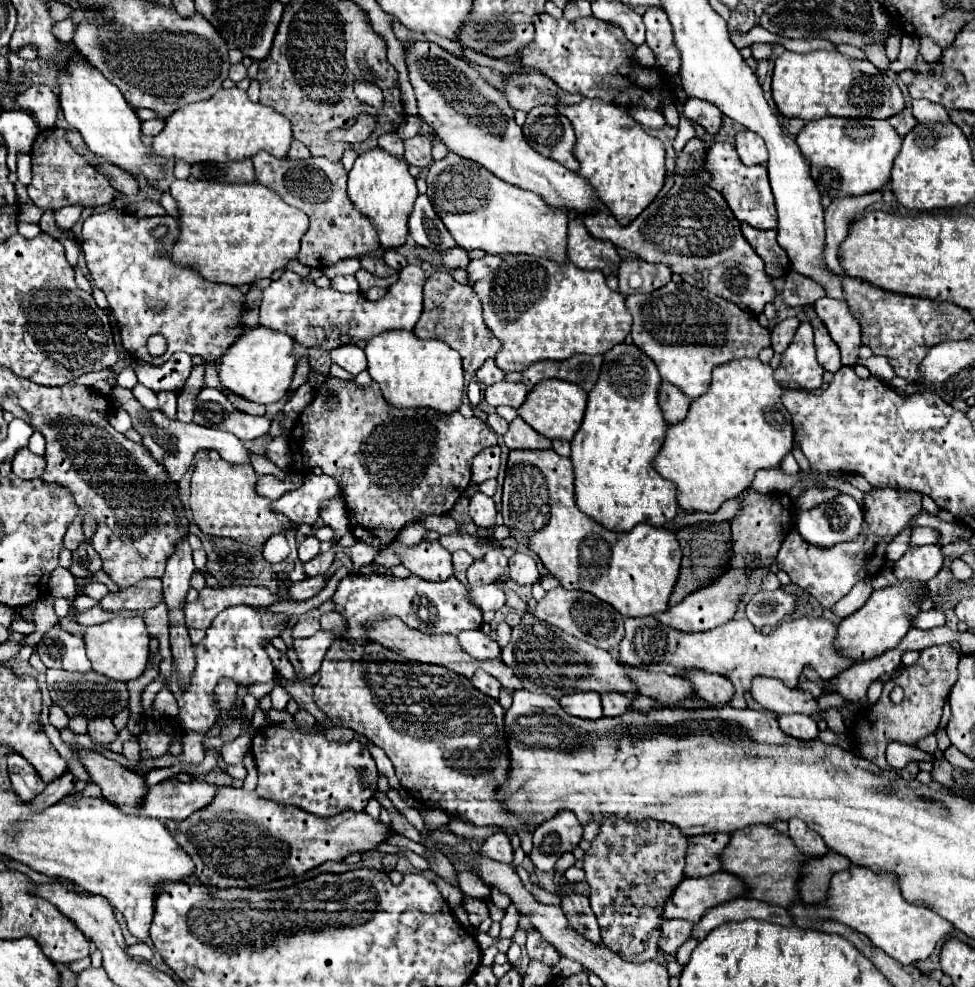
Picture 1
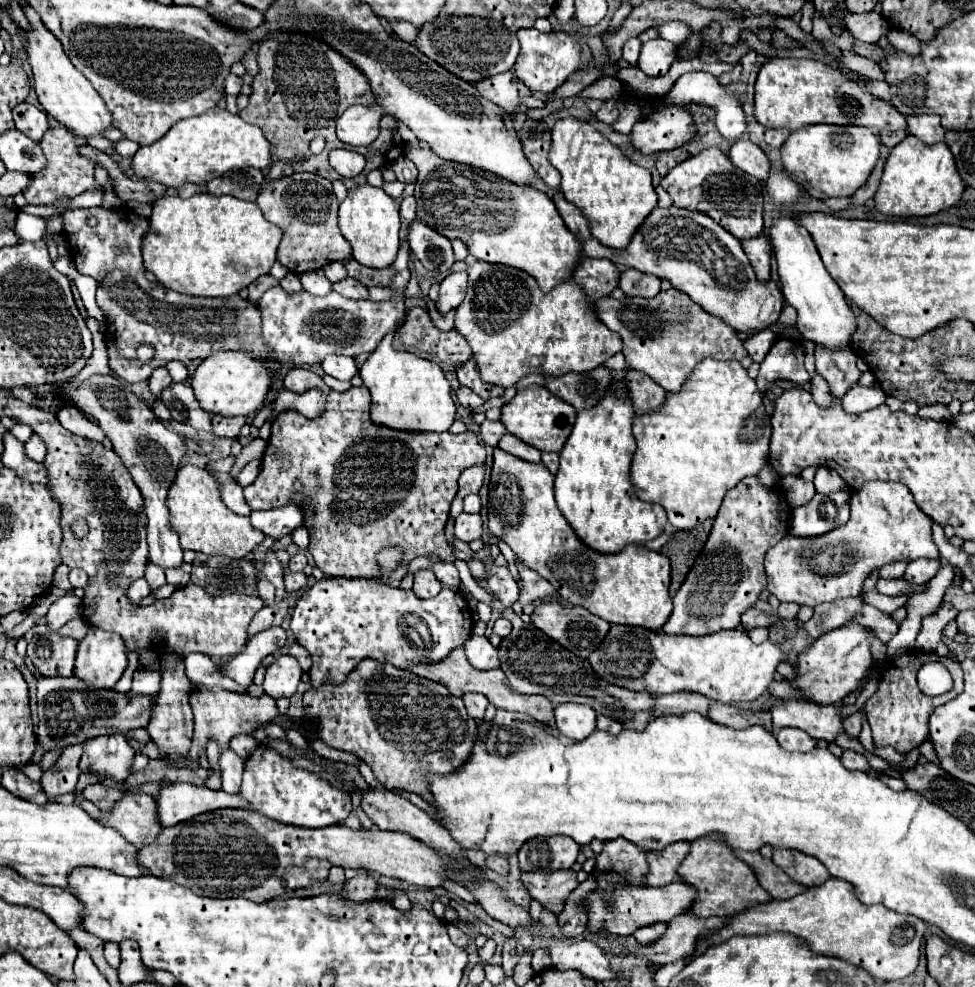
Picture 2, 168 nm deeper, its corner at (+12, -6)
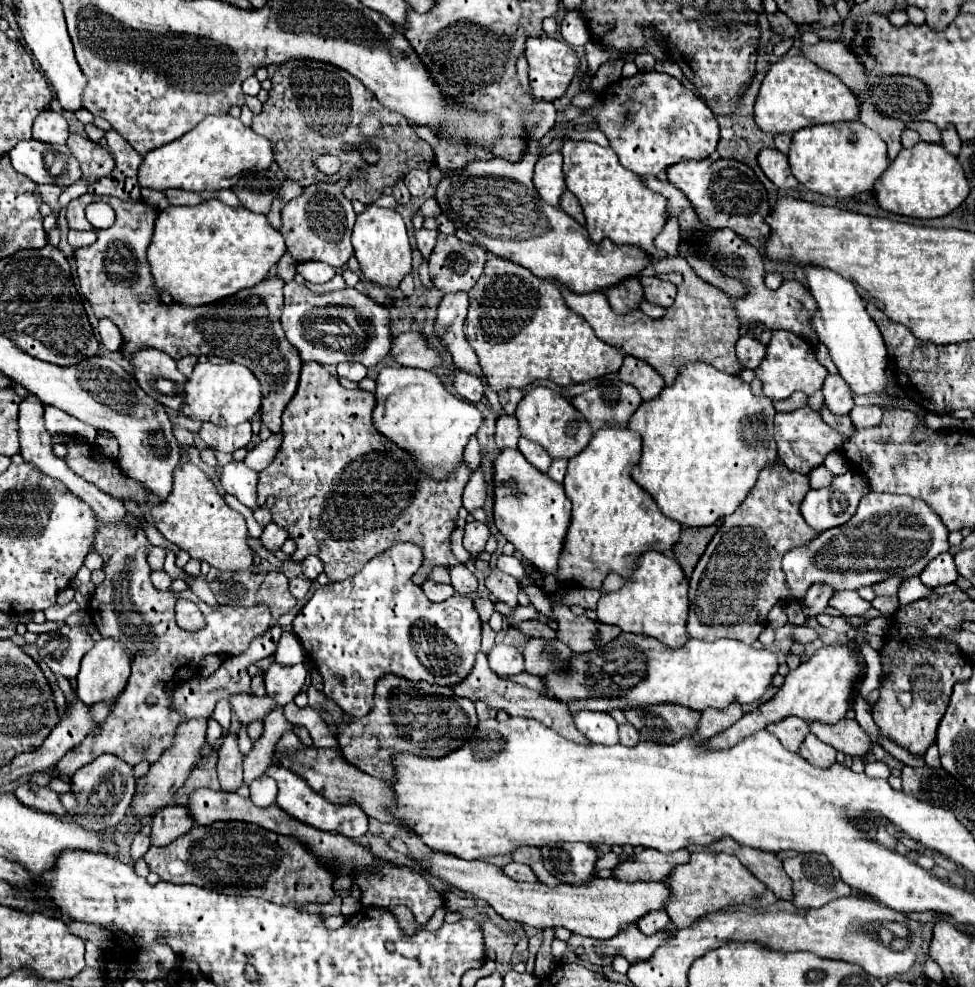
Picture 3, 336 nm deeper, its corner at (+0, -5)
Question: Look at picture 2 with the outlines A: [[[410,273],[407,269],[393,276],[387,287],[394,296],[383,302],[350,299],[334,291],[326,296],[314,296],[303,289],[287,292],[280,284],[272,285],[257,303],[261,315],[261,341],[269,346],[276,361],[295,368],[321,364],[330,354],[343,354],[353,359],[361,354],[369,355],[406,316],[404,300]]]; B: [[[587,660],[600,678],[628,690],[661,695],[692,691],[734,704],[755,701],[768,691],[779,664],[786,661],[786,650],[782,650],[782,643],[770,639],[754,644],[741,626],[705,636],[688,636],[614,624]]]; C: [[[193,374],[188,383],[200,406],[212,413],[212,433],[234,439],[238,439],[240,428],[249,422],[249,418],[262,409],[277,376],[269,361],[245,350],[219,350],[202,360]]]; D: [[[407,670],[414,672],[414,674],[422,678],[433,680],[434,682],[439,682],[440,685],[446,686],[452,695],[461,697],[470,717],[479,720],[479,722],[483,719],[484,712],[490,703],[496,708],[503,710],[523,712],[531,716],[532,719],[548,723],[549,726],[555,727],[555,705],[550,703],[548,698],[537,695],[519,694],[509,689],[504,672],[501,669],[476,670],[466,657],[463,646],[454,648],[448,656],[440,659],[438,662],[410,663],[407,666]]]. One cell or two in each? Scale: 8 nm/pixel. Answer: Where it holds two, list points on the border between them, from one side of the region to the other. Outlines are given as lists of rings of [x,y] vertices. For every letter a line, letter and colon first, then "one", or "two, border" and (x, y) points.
A: one
B: one
C: two, border (212, 415), (221, 413), (227, 416), (244, 415), (248, 418)
D: two, border (460, 696), (467, 691), (478, 692), (489, 702)

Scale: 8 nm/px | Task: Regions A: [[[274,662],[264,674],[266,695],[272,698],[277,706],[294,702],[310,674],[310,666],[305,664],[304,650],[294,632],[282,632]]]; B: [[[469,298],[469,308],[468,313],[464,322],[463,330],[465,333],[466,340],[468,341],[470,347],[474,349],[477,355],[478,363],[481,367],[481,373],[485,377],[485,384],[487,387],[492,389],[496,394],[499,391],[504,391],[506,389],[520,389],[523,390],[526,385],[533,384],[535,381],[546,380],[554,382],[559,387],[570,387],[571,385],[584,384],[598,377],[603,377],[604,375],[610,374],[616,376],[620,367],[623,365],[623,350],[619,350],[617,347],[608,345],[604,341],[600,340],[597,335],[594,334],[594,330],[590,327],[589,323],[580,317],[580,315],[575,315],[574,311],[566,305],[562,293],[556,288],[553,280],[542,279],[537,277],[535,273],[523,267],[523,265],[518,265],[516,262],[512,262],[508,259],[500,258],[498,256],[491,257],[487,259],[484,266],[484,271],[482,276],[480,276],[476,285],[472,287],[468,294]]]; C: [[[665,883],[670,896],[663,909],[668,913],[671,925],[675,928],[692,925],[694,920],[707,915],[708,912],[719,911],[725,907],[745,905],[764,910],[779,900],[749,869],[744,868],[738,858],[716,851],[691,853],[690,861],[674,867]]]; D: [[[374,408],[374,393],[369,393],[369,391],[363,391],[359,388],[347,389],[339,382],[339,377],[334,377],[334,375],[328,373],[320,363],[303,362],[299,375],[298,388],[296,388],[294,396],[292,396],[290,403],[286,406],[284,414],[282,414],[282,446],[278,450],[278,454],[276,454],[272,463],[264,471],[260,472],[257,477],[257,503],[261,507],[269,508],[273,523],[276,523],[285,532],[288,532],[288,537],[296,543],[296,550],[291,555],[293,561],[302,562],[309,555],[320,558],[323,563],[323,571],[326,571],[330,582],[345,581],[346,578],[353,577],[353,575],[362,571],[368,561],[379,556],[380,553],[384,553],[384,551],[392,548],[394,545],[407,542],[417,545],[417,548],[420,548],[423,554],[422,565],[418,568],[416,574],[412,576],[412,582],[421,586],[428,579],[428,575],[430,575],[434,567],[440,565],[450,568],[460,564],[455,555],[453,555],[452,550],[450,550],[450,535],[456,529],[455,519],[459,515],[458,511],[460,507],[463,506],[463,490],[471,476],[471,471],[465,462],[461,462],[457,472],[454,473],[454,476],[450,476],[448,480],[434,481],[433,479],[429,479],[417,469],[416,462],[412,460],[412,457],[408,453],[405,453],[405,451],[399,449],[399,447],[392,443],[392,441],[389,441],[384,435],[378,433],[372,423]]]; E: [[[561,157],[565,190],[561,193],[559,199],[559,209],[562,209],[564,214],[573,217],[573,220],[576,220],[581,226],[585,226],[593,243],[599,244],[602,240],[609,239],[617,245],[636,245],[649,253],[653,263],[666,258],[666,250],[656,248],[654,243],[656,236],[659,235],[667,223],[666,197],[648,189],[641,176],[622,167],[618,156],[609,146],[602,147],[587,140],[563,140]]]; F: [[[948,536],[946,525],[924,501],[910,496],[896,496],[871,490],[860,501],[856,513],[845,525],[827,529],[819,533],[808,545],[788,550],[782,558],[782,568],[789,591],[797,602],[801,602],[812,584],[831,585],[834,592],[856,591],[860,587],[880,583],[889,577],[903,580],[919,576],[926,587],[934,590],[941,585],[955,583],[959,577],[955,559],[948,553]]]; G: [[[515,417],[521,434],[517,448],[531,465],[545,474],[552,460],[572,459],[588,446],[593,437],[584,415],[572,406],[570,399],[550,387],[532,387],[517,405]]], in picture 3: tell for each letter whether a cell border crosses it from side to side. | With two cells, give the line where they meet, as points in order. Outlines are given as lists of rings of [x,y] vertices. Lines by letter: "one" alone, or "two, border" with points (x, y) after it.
A: two, border (274, 661), (289, 665), (304, 662)
B: one
C: one
D: one
E: two, border (565, 190), (569, 190), (577, 199), (583, 212), (585, 225)
F: two, border (947, 552), (944, 551), (937, 555), (918, 575)
G: two, border (521, 436), (523, 435), (539, 444), (553, 459)

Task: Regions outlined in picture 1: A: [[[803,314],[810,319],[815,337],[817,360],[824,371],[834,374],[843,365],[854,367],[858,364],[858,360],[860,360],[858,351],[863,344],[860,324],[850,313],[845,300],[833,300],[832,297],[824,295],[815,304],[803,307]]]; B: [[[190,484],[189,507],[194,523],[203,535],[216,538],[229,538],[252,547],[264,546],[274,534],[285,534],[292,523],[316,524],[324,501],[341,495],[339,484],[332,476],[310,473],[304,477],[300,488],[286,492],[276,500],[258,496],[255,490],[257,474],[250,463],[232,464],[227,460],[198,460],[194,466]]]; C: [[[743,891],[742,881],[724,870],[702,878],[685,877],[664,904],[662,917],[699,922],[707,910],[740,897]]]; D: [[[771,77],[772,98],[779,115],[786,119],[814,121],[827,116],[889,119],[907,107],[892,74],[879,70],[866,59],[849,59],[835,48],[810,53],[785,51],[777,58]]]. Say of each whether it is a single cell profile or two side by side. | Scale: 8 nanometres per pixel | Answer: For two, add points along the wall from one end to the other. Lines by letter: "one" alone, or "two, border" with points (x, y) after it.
A: two, border (813, 305), (813, 311), (838, 348), (842, 365)
B: two, border (273, 501), (270, 504), (270, 508), (274, 512), (283, 513), (293, 522)
C: one
D: one

